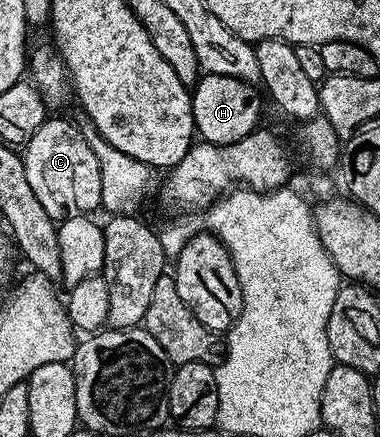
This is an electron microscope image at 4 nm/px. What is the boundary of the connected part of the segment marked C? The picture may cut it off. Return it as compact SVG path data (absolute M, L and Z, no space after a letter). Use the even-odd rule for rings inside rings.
M46 117L43 125L39 125L23 145L23 158L27 181L35 197L39 197L39 205L47 209L54 221L89 215L101 207L103 177L99 157L95 157L91 145L87 145L87 137L83 137L78 124Z

